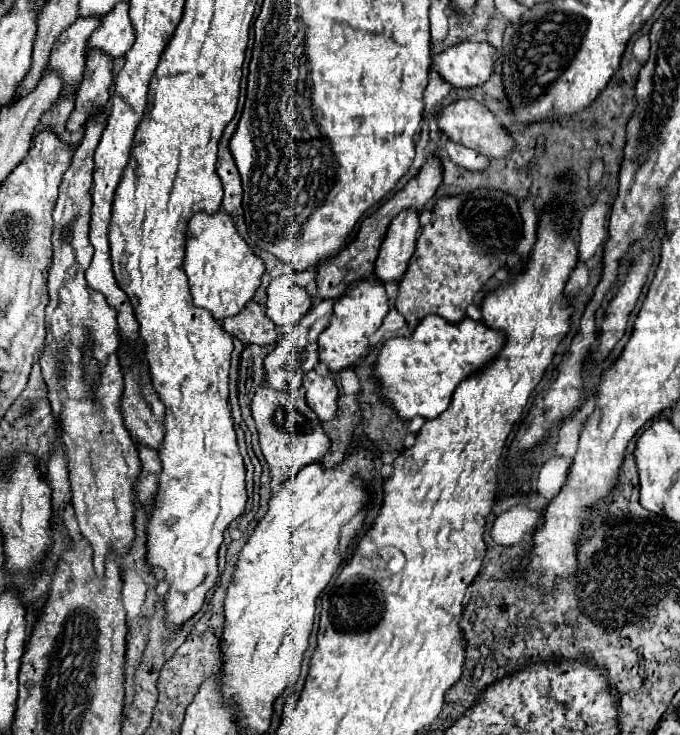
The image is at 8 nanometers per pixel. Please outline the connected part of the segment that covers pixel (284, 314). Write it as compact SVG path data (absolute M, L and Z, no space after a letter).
M280 276L268 286L266 314L276 326L294 326L310 310L308 292L290 280L290 276Z

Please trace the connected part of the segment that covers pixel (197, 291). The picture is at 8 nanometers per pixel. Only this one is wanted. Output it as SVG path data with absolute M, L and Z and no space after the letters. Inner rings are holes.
M196 212L186 230L184 270L190 280L194 304L210 310L220 322L226 316L238 314L252 300L264 274L264 262L250 250L226 212Z

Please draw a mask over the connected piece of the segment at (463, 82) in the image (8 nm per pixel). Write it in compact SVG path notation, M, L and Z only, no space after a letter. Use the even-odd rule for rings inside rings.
M460 42L432 58L432 68L440 74L440 78L456 88L472 88L484 84L492 74L492 64L498 62L498 52L488 42Z

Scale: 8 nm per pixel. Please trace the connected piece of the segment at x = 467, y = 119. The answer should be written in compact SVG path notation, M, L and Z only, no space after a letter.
M470 98L456 100L456 102L448 104L448 106L444 106L444 108L438 112L436 120L438 120L440 132L448 134L450 140L454 140L454 142L458 142L458 144L464 144L464 146L468 146L468 148L472 148L472 150L476 150L476 152L480 152L480 154L484 154L484 156L488 156L488 158L506 156L506 154L512 152L512 148L514 148L512 136L510 136L504 128L500 128L500 126L496 124L496 118L488 112L488 108L482 106L482 104L476 102L476 100L470 100Z

